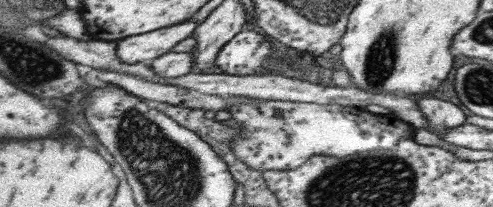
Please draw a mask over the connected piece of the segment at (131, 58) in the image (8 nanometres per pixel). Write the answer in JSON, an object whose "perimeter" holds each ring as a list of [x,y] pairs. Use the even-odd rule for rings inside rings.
{"perimeter":[[[184,22],[178,26],[154,30],[148,34],[136,34],[128,36],[116,42],[116,58],[124,64],[138,64],[138,62],[152,62],[158,56],[172,52],[176,44],[180,44],[184,38],[190,38],[190,32],[194,32],[196,24],[194,22]]]}

